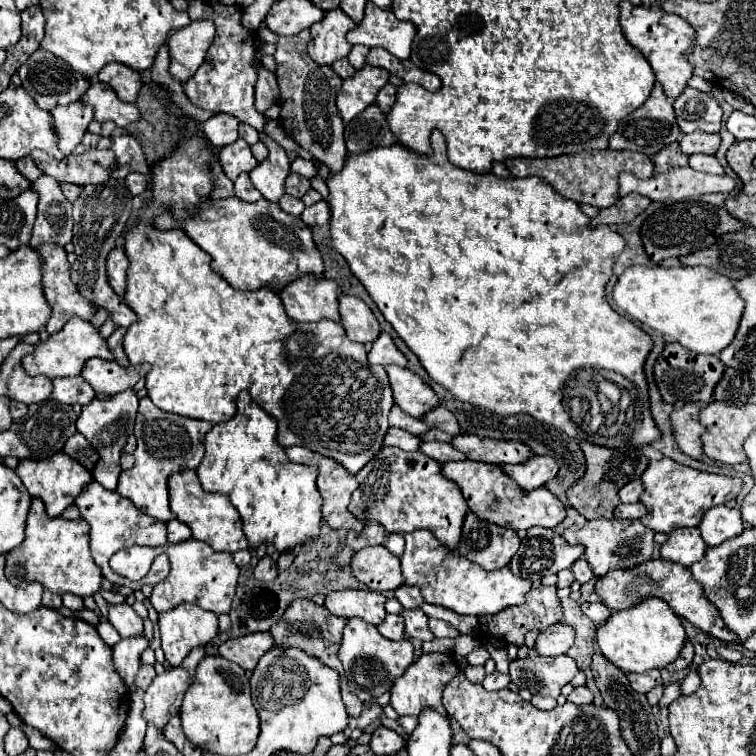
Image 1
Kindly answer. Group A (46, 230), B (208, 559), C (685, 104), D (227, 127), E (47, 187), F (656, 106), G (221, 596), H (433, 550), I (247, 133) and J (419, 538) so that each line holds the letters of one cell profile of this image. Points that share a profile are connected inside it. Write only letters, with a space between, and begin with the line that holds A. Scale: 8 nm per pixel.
A E
B G
C
D
F
H J
I

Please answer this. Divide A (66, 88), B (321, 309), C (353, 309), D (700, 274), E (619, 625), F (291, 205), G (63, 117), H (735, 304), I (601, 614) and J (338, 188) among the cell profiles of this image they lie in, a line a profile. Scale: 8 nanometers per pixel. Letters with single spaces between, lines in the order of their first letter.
A
B
C
D H
E
F
G
I
J

